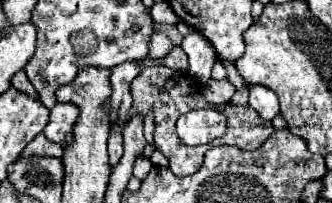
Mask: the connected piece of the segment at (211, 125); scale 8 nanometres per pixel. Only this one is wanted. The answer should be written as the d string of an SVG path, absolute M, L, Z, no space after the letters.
M213 109L189 111L177 119L177 135L185 145L211 143L225 135L225 117Z

